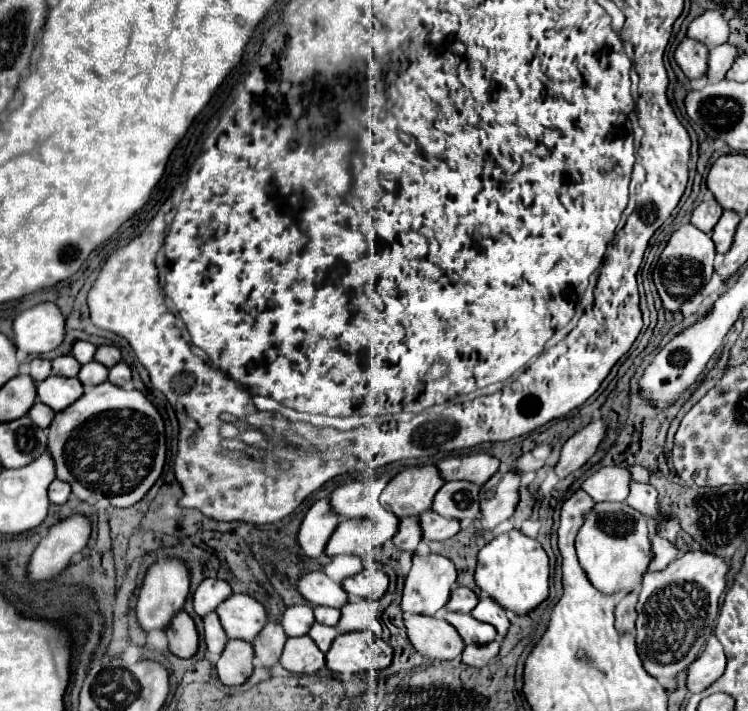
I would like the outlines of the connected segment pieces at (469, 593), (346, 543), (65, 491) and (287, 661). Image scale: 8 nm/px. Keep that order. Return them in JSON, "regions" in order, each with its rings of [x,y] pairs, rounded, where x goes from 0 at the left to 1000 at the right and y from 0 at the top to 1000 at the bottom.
{"regions":[[[[611,824],[606,833],[603,833],[603,841],[600,841],[600,850],[595,850],[598,858],[606,858],[606,861],[630,861],[638,850],[638,835],[627,827],[619,827],[619,824]]],[[[512,720],[512,726],[501,731],[491,731],[491,729],[459,731],[443,751],[434,768],[434,779],[437,782],[475,779],[491,785],[504,774],[509,774],[512,762],[528,754],[531,734],[533,729],[525,726],[523,720]]],[[[74,672],[71,681],[66,681],[66,703],[71,709],[87,709],[90,700],[92,700],[92,695],[95,695],[95,686],[84,675]]],[[[413,895],[384,897],[373,931],[386,945],[421,948],[434,937],[434,920],[424,911],[424,906]]]]}

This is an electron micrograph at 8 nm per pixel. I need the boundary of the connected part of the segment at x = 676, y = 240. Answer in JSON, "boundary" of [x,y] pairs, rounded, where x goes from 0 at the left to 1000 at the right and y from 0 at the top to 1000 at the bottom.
{"boundary":[[[926,315],[910,318],[892,340],[889,352],[884,354],[884,363],[873,380],[873,397],[878,402],[878,411],[886,422],[886,430],[897,439],[908,436],[913,425],[924,422],[948,394],[953,385],[953,363],[956,363],[956,343],[948,329],[937,326]]]}

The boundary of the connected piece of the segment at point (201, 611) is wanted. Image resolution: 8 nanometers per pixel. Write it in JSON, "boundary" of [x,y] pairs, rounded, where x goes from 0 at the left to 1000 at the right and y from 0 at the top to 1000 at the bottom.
{"boundary":[[[277,813],[266,821],[266,827],[258,835],[258,855],[266,866],[274,866],[274,864],[285,861],[309,835],[311,835],[311,830],[301,816]]]}

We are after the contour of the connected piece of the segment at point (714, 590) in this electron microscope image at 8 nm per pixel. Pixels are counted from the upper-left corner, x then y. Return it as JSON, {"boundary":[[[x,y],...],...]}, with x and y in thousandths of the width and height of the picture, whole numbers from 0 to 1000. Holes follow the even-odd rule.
{"boundary":[[[918,776],[884,805],[860,810],[852,847],[852,917],[862,942],[878,956],[892,956],[889,970],[905,970],[905,951],[940,914],[961,864],[959,841],[969,830],[975,793],[948,776]],[[900,954],[900,956],[894,956]]]}

